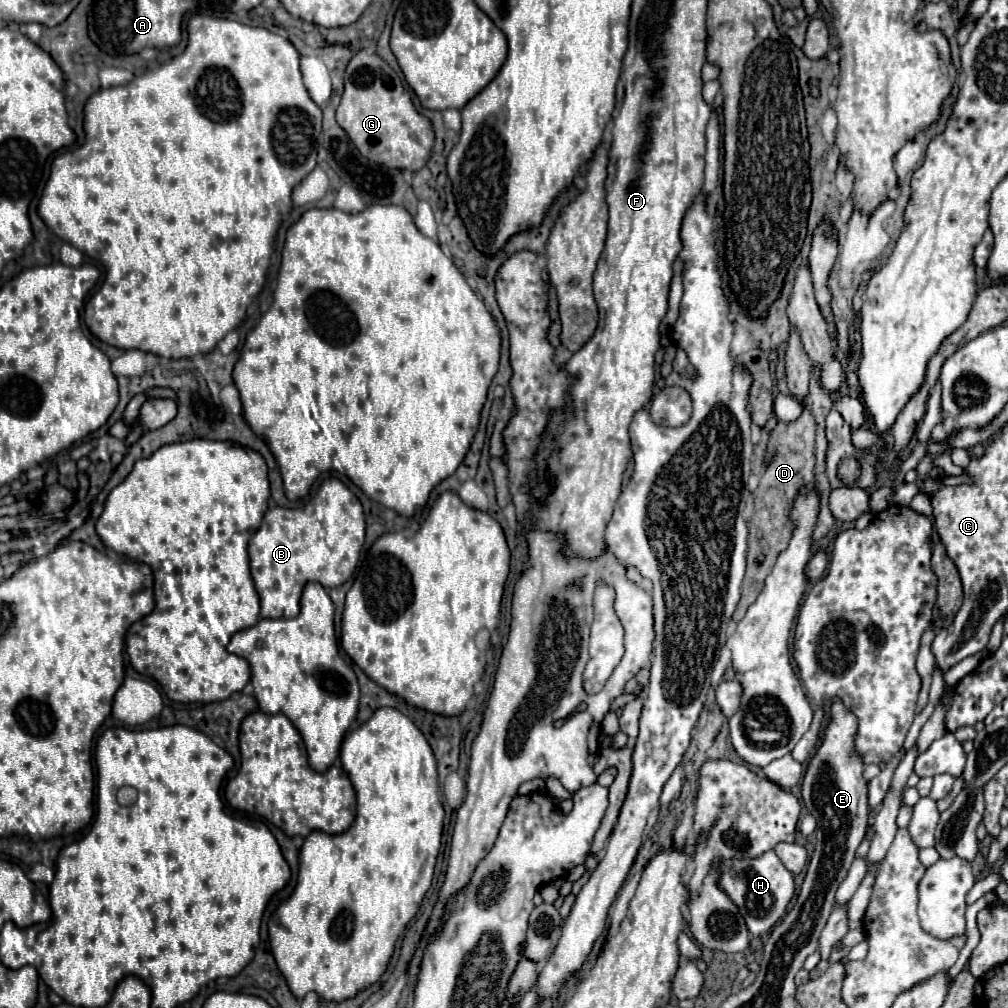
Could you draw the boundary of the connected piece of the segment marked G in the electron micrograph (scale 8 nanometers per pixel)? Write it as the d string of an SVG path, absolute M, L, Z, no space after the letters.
M360 50L348 62L336 122L350 136L364 158L386 168L418 172L426 166L434 152L436 136L432 122L416 110L412 96L402 86L398 74L378 54L370 54L366 50Z

